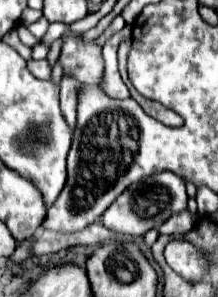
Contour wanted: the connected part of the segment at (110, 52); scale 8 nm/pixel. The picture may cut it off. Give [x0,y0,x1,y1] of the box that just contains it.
[102,26,132,98]

